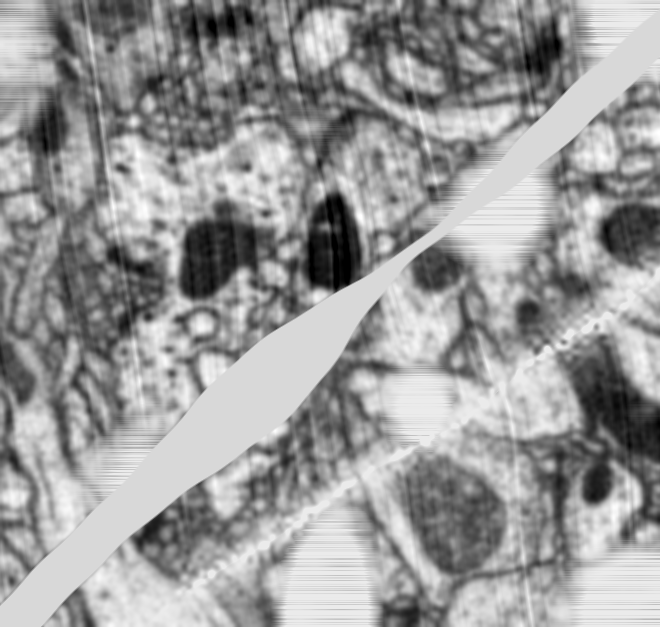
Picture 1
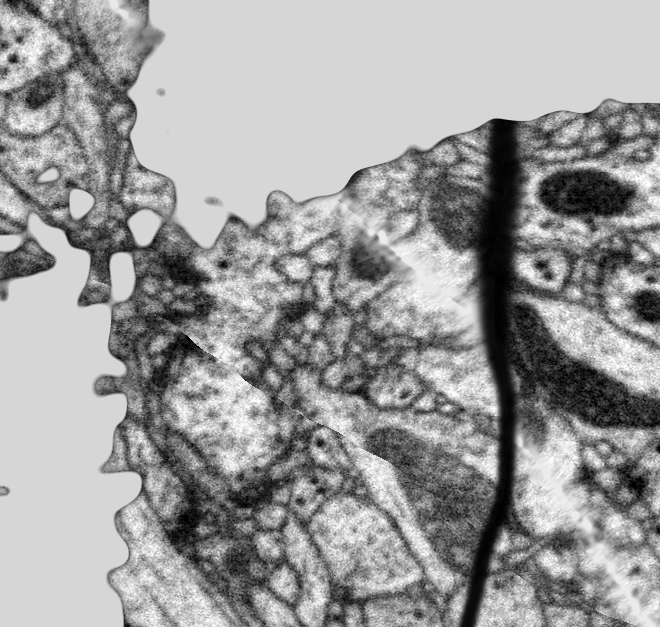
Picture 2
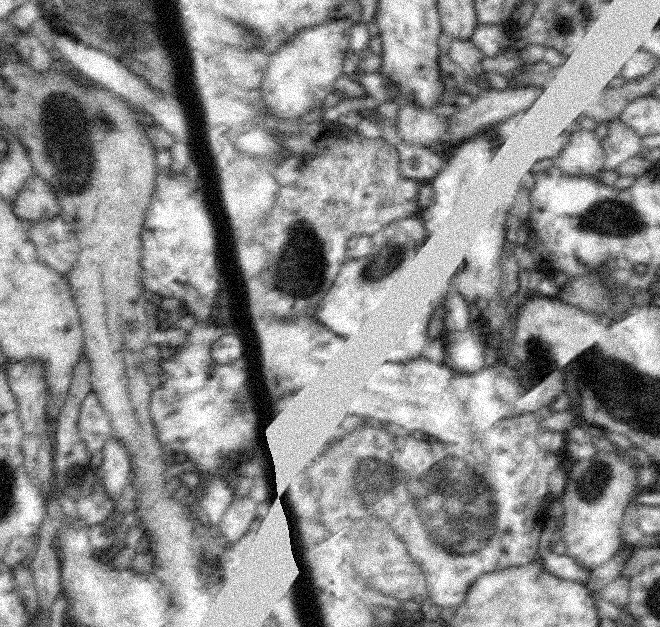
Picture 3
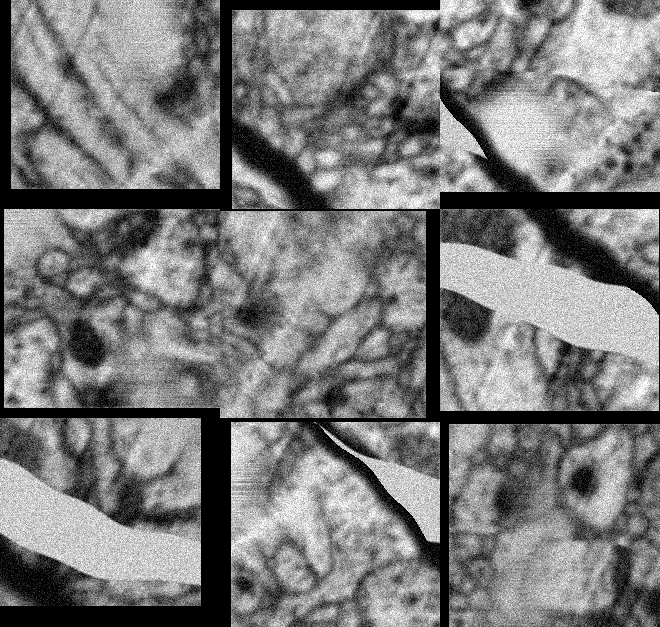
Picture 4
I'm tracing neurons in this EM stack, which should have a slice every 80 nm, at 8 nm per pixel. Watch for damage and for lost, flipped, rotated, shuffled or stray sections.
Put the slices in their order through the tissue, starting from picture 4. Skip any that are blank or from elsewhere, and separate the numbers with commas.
4, 2, 1, 3

